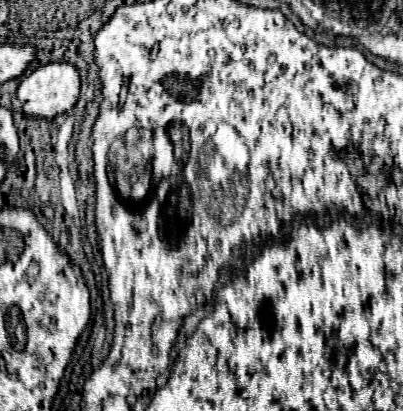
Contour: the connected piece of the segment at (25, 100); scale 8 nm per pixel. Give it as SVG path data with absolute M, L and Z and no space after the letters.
M48 63L48 65L40 65L38 69L34 69L28 77L24 77L20 81L18 91L16 91L16 99L22 103L22 113L26 117L52 119L52 117L72 109L78 99L78 93L80 93L78 69L68 63Z

